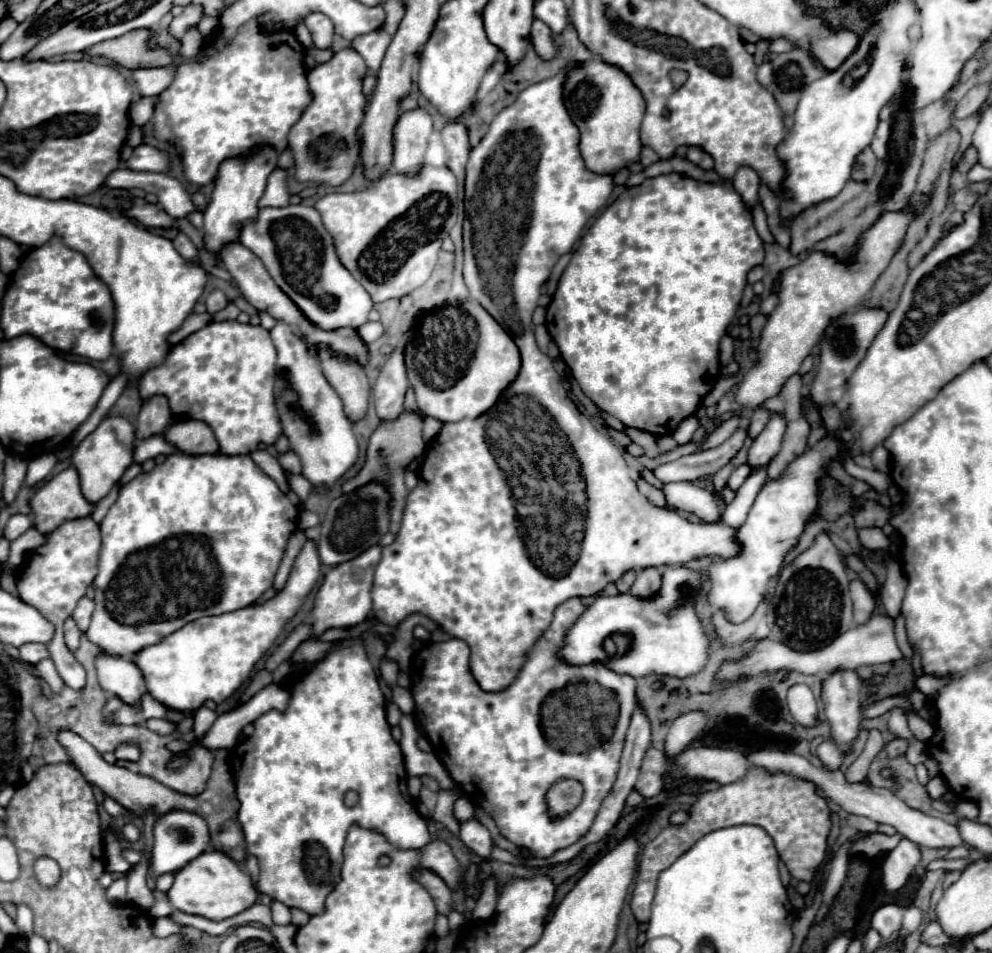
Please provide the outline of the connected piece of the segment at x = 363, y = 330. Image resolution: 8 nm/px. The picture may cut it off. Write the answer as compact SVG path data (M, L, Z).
M367 322L367 324L363 324L363 326L357 328L357 336L359 336L365 344L375 342L381 334L383 334L383 326L381 326L379 322Z

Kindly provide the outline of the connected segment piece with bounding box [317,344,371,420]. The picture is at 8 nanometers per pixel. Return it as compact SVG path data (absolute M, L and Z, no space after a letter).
M325 344L317 346L317 356L323 366L323 374L327 374L327 380L345 406L345 414L351 420L359 420L361 416L365 416L371 386L361 364L355 358L335 354Z

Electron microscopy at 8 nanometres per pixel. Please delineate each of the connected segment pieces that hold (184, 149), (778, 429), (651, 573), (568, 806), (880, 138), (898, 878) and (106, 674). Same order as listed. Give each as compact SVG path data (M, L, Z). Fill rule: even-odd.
M249 22L239 30L239 34L229 44L221 44L215 38L213 44L219 48L213 50L211 58L207 58L203 64L199 64L199 56L193 58L189 64L181 64L179 42L175 42L161 28L153 30L153 44L169 48L171 54L175 56L173 66L177 66L177 76L173 84L157 98L155 116L153 116L155 136L161 140L171 140L177 146L189 182L199 186L209 184L215 178L215 170L219 162L223 162L223 158L247 154L261 142L275 146L277 152L285 150L289 128L299 120L303 106L307 106L307 102L311 100L307 90L307 76L303 68L305 50L297 42L291 30L261 34L257 24Z
M779 414L771 416L771 422L765 426L765 430L753 440L747 456L747 464L751 466L751 472L755 474L761 468L767 468L771 460L777 456L781 442L785 434L785 420Z
M643 568L637 574L637 580L631 586L631 594L639 596L639 598L647 598L651 594L655 594L655 590L661 586L661 572L657 568Z
M557 780L547 790L547 806L549 806L549 818L561 820L569 812L573 812L583 798L583 786L577 780Z
M881 120L879 126L877 126L877 132L875 132L875 138L873 138L873 142L871 142L871 150L875 152L877 158L883 158L885 152L887 152L889 134L891 134L891 128L887 126L887 120Z
M903 838L899 842L899 846L893 848L891 852L887 852L881 860L879 870L881 870L883 890L885 892L897 892L899 888L903 888L909 874L919 864L919 860L921 860L919 848L913 842Z
M105 650L95 660L99 684L103 690L119 696L125 702L137 702L145 694L145 678L141 668L125 656L115 656Z

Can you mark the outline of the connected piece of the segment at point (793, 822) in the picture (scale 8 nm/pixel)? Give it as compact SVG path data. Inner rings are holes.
M749 770L747 776L739 782L721 786L719 790L701 792L697 796L697 802L693 804L689 820L683 826L667 826L653 842L649 842L643 848L639 862L639 876L631 898L631 910L637 922L649 920L651 916L649 908L655 896L655 884L659 872L663 872L667 866L673 864L673 860L683 852L683 844L695 844L705 834L735 824L761 826L773 838L781 860L787 864L791 876L797 880L811 882L819 864L825 858L827 834L831 830L831 822L829 822L827 802L817 794L815 786L811 786L811 782L803 782L785 774L771 776L765 770ZM775 806L779 806L779 828L775 824Z

